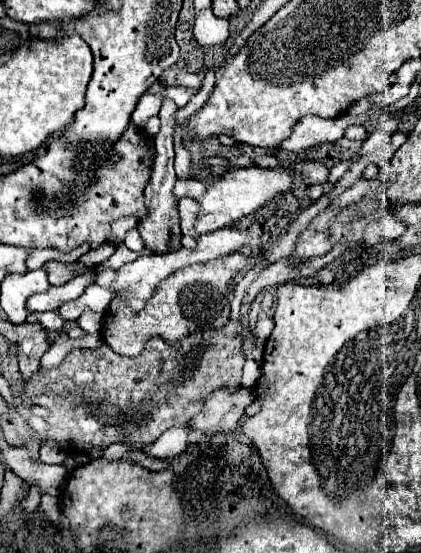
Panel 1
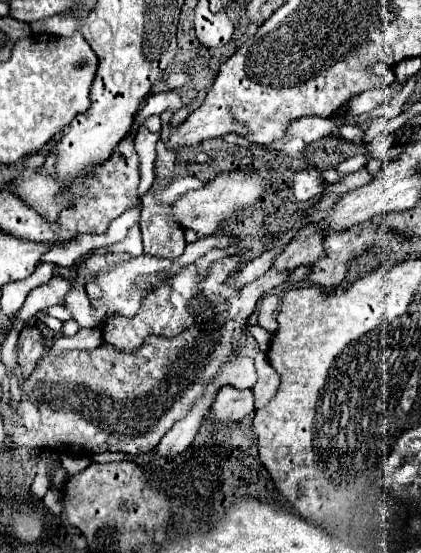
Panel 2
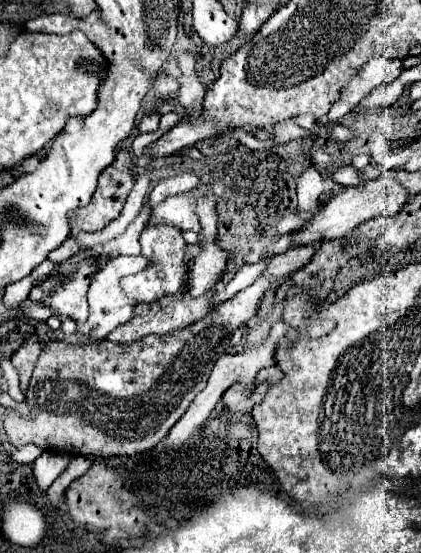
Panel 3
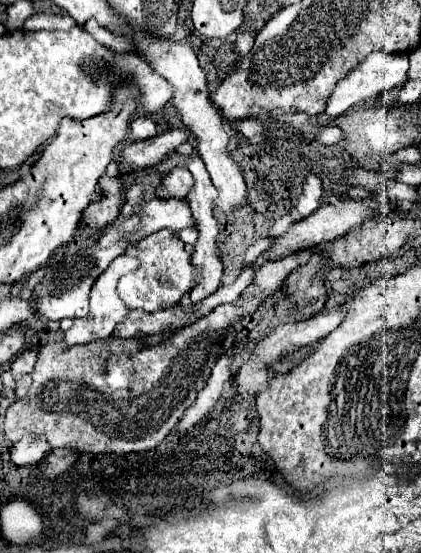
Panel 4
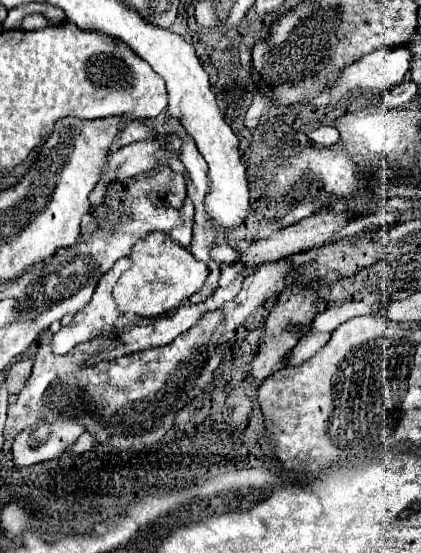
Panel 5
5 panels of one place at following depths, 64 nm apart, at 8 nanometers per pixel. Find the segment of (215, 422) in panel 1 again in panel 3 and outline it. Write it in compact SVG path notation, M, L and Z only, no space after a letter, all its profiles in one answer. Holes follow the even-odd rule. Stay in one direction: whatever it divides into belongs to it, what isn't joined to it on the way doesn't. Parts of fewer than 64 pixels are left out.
M234 384L224 392L222 396L224 408L232 410L232 412L248 412L254 406L254 398L252 392L246 390L242 384Z

